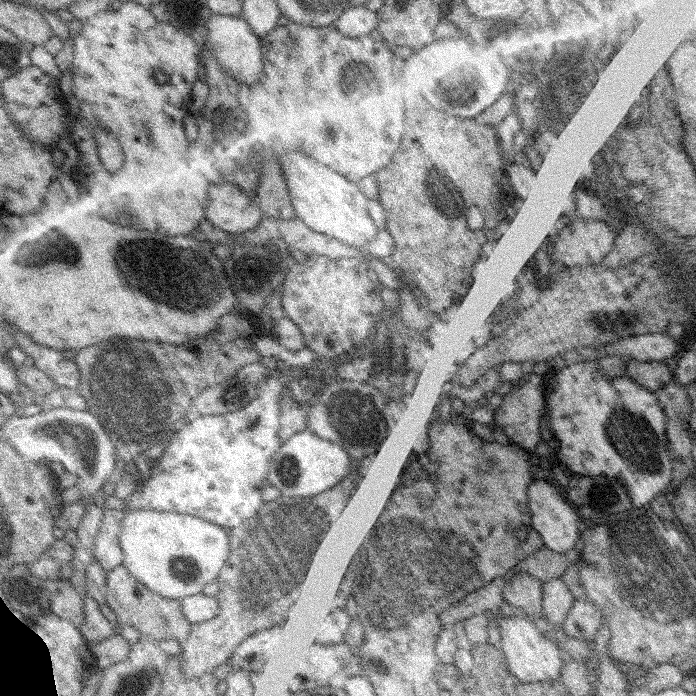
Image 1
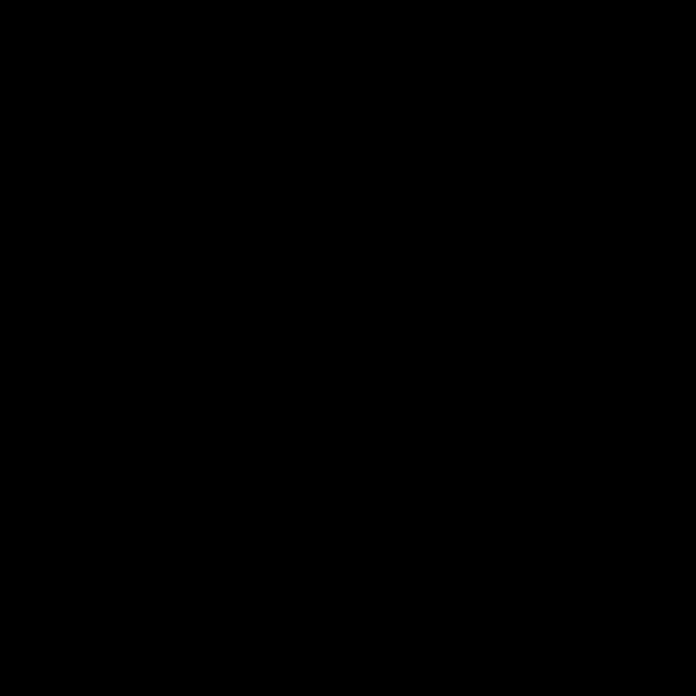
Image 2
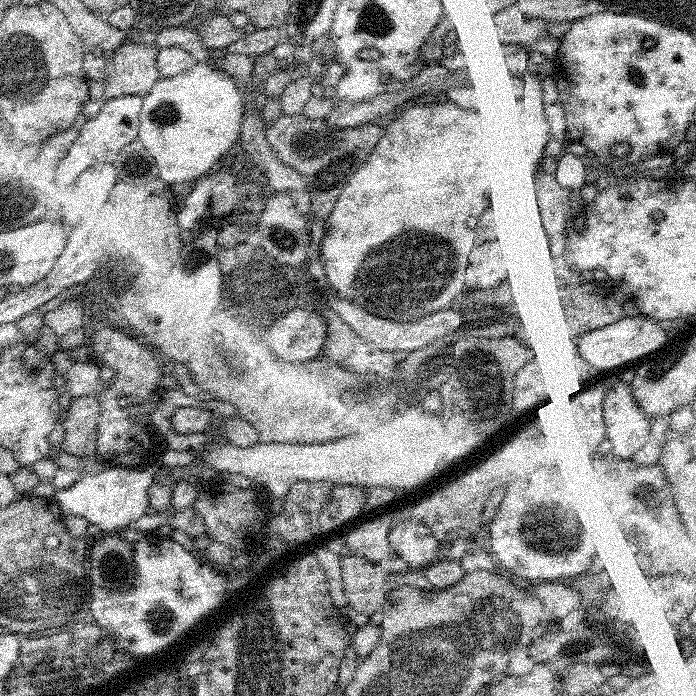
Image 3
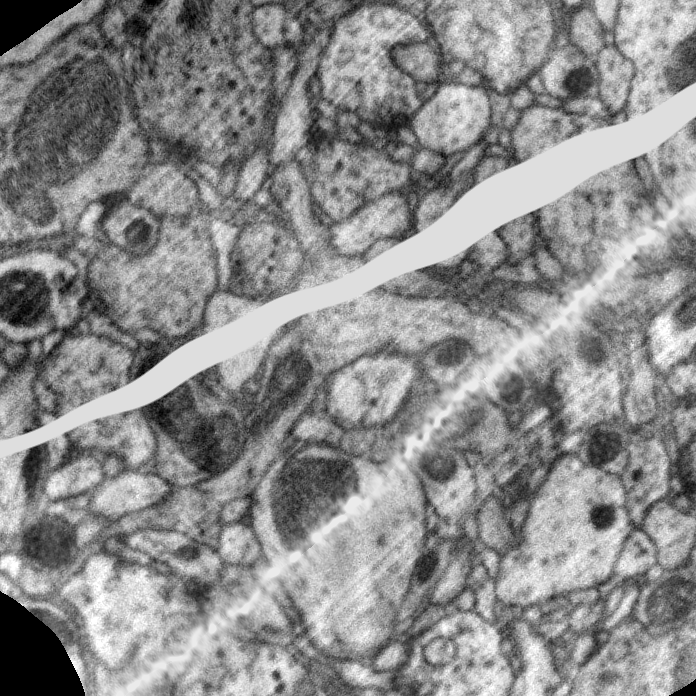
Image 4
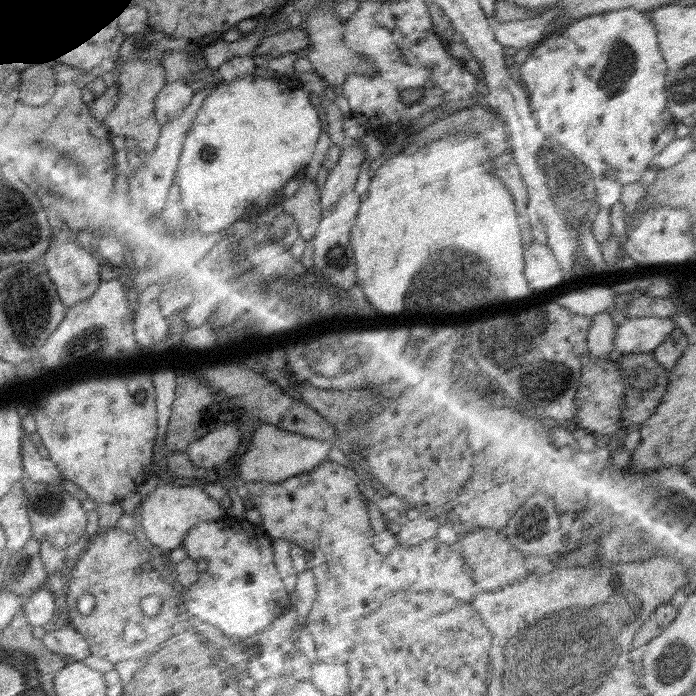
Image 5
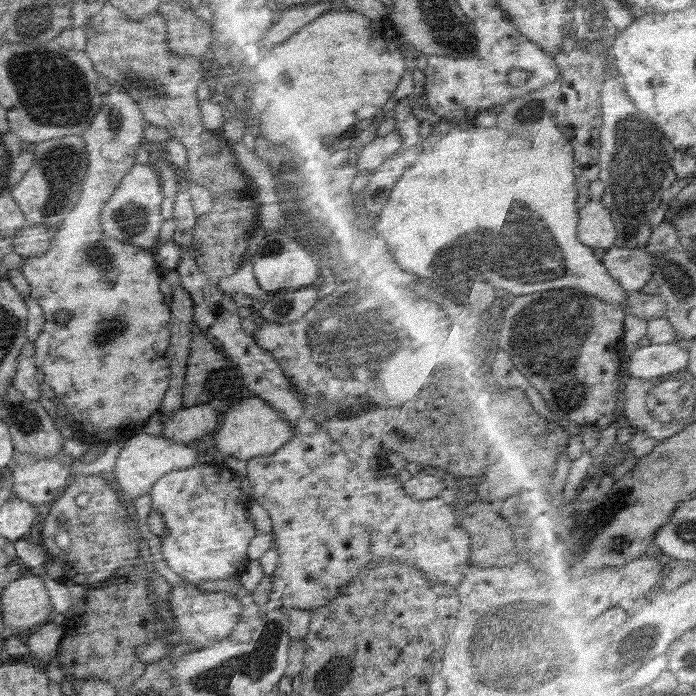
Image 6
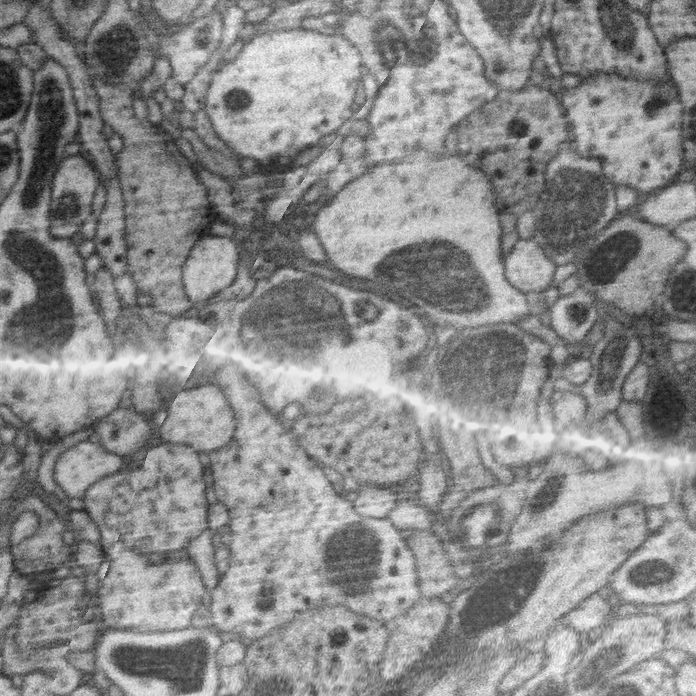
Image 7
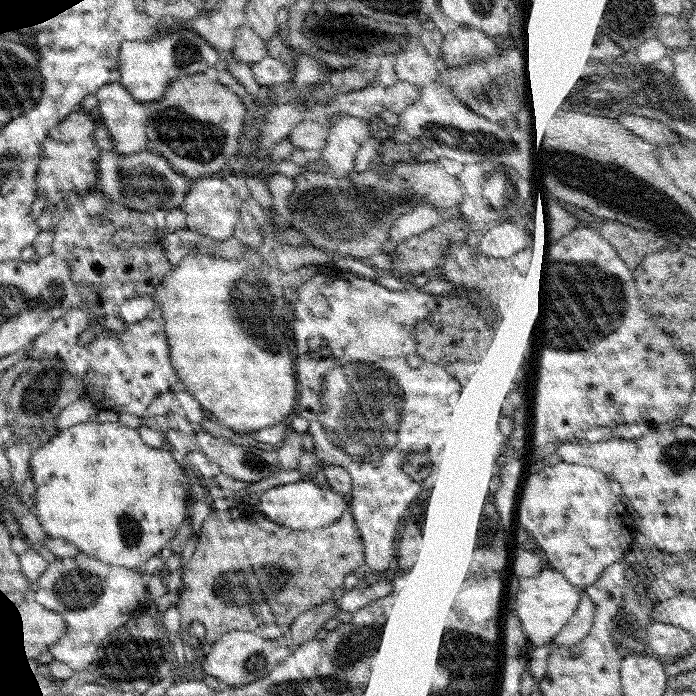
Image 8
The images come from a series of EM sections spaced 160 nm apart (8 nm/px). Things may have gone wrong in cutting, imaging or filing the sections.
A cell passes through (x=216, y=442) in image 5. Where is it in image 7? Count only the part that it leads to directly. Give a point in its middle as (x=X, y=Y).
(x=123, y=433)

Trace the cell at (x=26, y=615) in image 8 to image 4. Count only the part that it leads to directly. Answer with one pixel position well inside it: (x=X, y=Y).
(x=674, y=532)

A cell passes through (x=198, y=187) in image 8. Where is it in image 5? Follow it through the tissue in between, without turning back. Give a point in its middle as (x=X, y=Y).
(x=544, y=271)

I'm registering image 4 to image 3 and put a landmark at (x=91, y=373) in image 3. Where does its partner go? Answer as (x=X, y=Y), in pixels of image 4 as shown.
(x=552, y=262)

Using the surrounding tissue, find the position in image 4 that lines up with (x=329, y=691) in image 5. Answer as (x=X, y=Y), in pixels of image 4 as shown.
(x=265, y=9)

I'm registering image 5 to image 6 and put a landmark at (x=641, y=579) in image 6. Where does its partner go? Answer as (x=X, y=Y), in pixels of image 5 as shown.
(x=671, y=576)

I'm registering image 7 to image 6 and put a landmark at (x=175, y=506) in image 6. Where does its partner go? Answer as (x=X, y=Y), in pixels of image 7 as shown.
(x=119, y=510)

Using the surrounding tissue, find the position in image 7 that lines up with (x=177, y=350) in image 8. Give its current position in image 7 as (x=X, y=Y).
(x=407, y=184)

